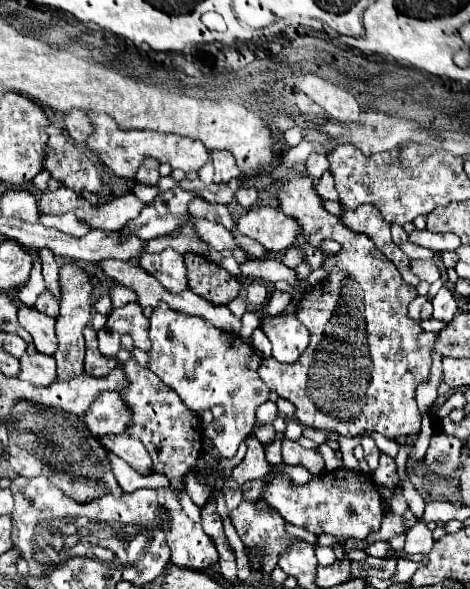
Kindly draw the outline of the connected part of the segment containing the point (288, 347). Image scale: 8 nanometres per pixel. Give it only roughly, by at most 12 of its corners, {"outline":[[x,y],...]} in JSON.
{"outline":[[296,315],[262,321],[280,363],[294,363],[310,343]]}

